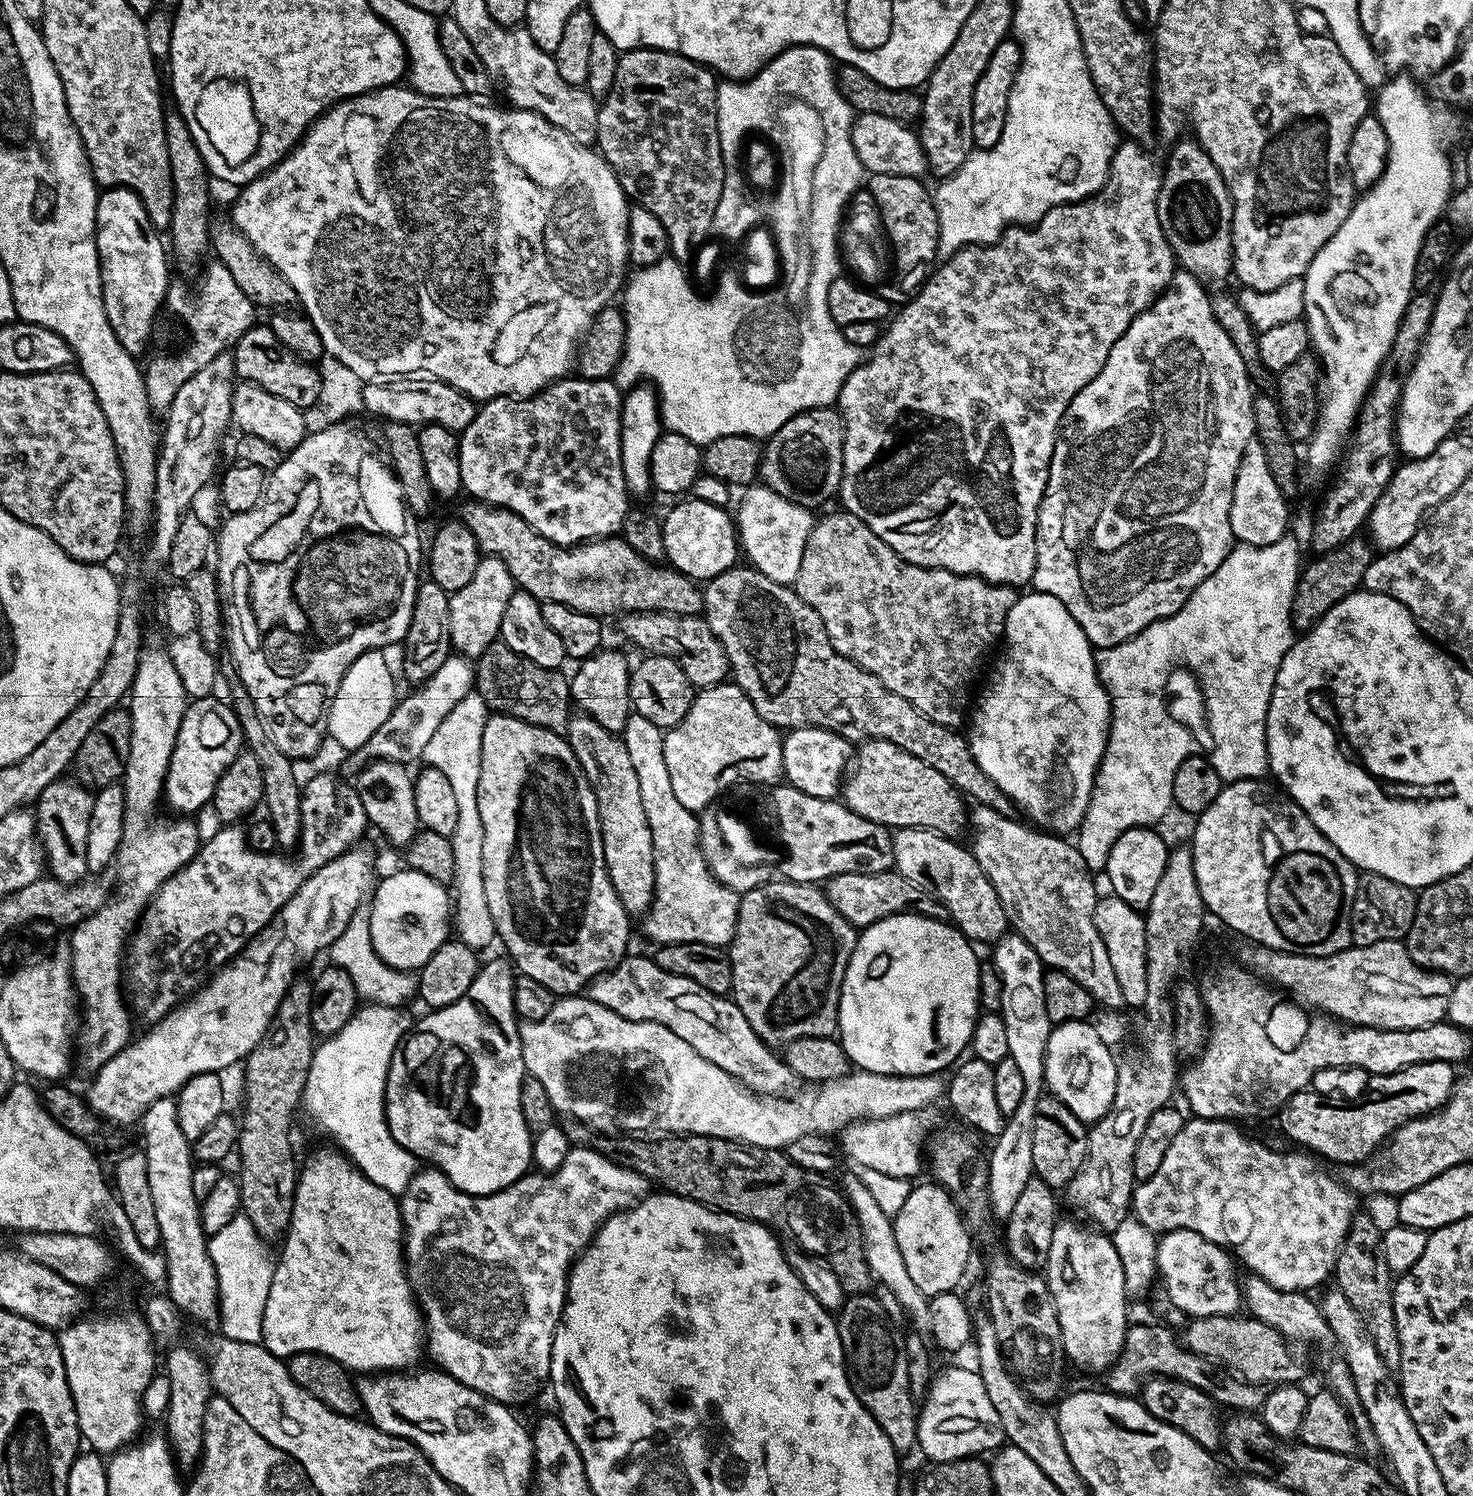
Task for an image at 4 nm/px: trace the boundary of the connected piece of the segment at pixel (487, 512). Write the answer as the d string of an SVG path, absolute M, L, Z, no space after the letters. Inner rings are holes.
M483 502L468 503L472 504L466 505L458 516L470 534L474 534L481 553L502 558L502 562L506 562L506 570L510 570L516 579L517 589L529 592L535 600L562 602L574 610L601 618L626 612L673 612L679 616L694 616L704 607L701 589L693 581L671 566L661 566L638 554L638 550L630 547L623 538L601 538L550 550L546 541L518 514Z

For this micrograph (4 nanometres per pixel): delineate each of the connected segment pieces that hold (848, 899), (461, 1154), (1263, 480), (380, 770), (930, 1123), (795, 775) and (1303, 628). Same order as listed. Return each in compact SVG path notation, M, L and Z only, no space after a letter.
M895 870L876 872L874 875L866 875L864 872L847 872L832 877L825 883L824 889L828 901L858 930L868 928L876 921L905 911L919 916L934 917L936 920L949 919L948 911L934 899L931 892L914 886Z
M507 959L504 960L492 960L489 964L487 961L476 973L474 982L470 982L470 990L466 994L462 994L462 998L458 998L458 1002L454 1002L445 1008L425 1011L425 1016L413 1023L412 1031L404 1037L396 1048L386 1078L384 1113L394 1142L398 1142L398 1146L402 1146L421 1161L428 1160L424 1162L443 1172L444 1177L454 1187L471 1196L489 1196L506 1186L510 1186L515 1180L519 1180L521 1176L525 1175L533 1163L532 1141L534 1136L526 1126L526 1118L522 1118L522 1106L520 1105L520 1087L526 1073L524 1059L522 1058L522 1046L520 1045L520 1024L514 1010L514 982L516 976L514 975L513 965Z
M1259 438L1246 442L1246 450L1242 450L1242 458L1238 462L1238 474L1234 478L1234 490L1230 502L1230 528L1232 535L1239 543L1250 546L1270 546L1270 542L1278 542L1288 531L1288 503L1282 490L1274 482L1274 475L1267 461L1266 450Z
M374 760L355 773L354 787L365 806L369 825L373 829L376 827L392 844L407 846L416 833L421 831L418 806L414 806L415 785L409 765L389 760Z
M923 1108L886 1118L856 1120L853 1124L845 1125L839 1133L839 1147L843 1155L847 1158L849 1156L854 1163L860 1164L861 1169L878 1170L882 1174L908 1180L919 1174L920 1164L922 1168L922 1161L926 1156L926 1141L933 1129L937 1127L934 1113L932 1108Z
M794 728L783 737L783 742L782 762L787 783L814 798L830 800L841 795L842 781L854 756L853 741L825 728Z
M1357 534L1334 550L1319 553L1313 564L1305 563L1296 582L1292 603L1293 629L1300 634L1310 631L1335 604L1342 602L1342 598L1357 591L1363 585L1364 575L1373 558L1373 545L1363 535Z

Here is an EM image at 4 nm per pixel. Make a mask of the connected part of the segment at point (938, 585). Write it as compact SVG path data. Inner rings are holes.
M843 510L832 512L829 516L822 517L821 520L819 517L813 523L812 533L806 542L806 550L802 554L802 566L798 566L798 578L794 590L802 598L802 602L806 602L806 606L813 608L818 618L822 618L822 626L826 626L830 646L838 654L850 658L850 662L874 674L874 678L878 678L878 682L882 682L882 686L886 686L888 692L898 694L898 698L906 698L906 702L910 702L910 706L926 714L926 718L938 722L943 728L954 729L959 729L963 720L965 723L966 713L970 708L970 697L977 683L976 675L979 674L980 667L983 666L984 659L988 656L988 651L995 644L1001 643L1006 626L1006 614L1010 614L1010 606L1014 606L1014 602L1018 599L1017 589L1011 584L989 584L988 581L977 576L963 576L954 574L945 568L923 568L906 562L894 550L890 550L890 546L886 546L886 542L882 542L882 538L878 538L878 534L874 534L874 530L866 526L866 522L862 522L862 518Z

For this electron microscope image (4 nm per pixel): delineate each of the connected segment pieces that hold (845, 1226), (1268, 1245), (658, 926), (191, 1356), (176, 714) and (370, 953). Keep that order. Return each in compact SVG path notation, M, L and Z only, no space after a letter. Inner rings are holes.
M565 1119L562 1124L569 1145L587 1146L610 1158L616 1164L633 1168L650 1182L656 1180L661 1189L687 1196L689 1200L715 1208L717 1212L729 1212L731 1216L741 1216L743 1220L754 1220L777 1233L785 1232L804 1252L819 1256L834 1270L842 1290L848 1296L862 1296L874 1288L872 1271L866 1262L866 1250L862 1242L862 1230L856 1212L849 1204L847 1195L839 1187L831 1184L819 1172L804 1170L796 1165L779 1148L759 1148L753 1144L742 1144L738 1140L723 1140L717 1136L673 1136L671 1134L647 1139L632 1134L601 1134L580 1120Z
M1185 1119L1182 1130L1178 1130L1170 1150L1166 1150L1166 1158L1162 1158L1162 1166L1158 1166L1154 1178L1139 1181L1135 1185L1132 1193L1131 1211L1134 1213L1135 1219L1142 1222L1142 1226L1146 1226L1154 1233L1163 1234L1185 1228L1186 1230L1194 1230L1194 1234L1202 1234L1202 1238L1231 1250L1234 1256L1234 1251L1236 1251L1237 1258L1248 1267L1247 1271L1251 1275L1260 1276L1266 1282L1270 1282L1270 1286L1288 1292L1288 1158L1298 1158L1298 1150L1279 1151L1276 1148L1271 1148L1270 1145L1263 1144L1260 1140L1251 1140L1240 1128L1243 1127L1226 1120Z
M632 713L622 733L630 762L638 777L642 806L646 820L650 825L651 841L654 844L654 866L656 867L656 893L652 906L644 913L642 923L644 932L653 940L653 945L677 944L678 942L698 942L699 944L715 944L727 946L732 943L732 935L736 929L740 896L722 886L712 876L700 848L700 823L697 815L686 810L682 802L671 789L670 774L667 773L663 731L642 715Z
M176 1348L169 1354L166 1375L170 1382L168 1411L162 1420L162 1424L168 1427L166 1439L175 1463L181 1469L192 1470L199 1465L200 1457L204 1454L202 1422L206 1418L206 1406L214 1395L212 1379L205 1357L200 1357L192 1348Z
M151 646L145 647L140 653L140 661L138 662L138 670L134 674L134 682L132 683L132 690L130 693L130 711L132 714L132 733L130 734L130 758L126 762L126 770L124 771L124 779L122 781L122 787L124 790L124 797L126 798L126 810L124 811L124 829L122 830L122 842L120 843L120 850L116 854L114 861L116 868L116 880L120 885L116 888L116 897L109 899L97 910L93 916L87 916L81 924L75 925L70 932L70 941L72 947L72 968L71 976L72 983L76 989L76 994L79 1003L82 1005L82 1016L84 1012L84 1029L79 1029L78 1032L78 1044L80 1040L80 1058L78 1054L78 1064L88 1071L88 1074L95 1074L100 1071L100 1067L106 1062L110 1062L110 1058L114 1058L114 1054L121 1052L125 1046L133 1039L134 1033L132 1033L132 1024L134 1025L134 1016L130 1011L129 1005L126 1003L126 992L122 987L120 989L120 982L122 986L122 969L126 964L126 945L129 943L129 939L132 936L134 929L137 927L138 921L144 914L146 907L148 907L149 901L155 895L163 884L170 879L176 872L180 872L183 868L195 857L197 851L199 851L202 845L202 837L196 833L196 828L191 824L191 819L188 818L176 818L180 820L164 820L161 824L155 824L152 821L152 815L156 812L156 803L161 803L164 796L164 783L166 782L166 774L168 773L168 767L170 766L170 758L174 754L174 746L178 742L178 730L182 726L182 718L186 714L190 698L186 694L186 686L182 686L182 678L178 678L178 670L174 670L174 662L170 662L170 654L167 647L160 646L160 648L151 648Z
M361 910L350 918L350 926L342 930L340 937L335 940L330 949L331 963L335 967L346 970L356 987L356 995L365 1001L380 1004L403 1007L407 1001L418 992L418 980L412 972L403 972L397 968L391 968L374 950L374 942L370 938L370 922L368 912Z

